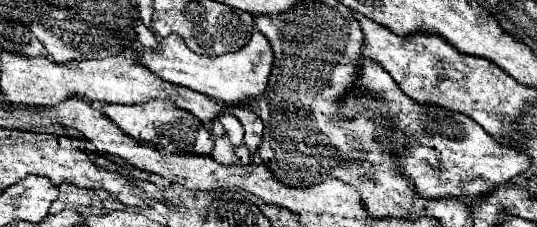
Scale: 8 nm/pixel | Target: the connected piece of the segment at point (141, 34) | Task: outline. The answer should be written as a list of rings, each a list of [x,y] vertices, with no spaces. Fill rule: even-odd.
[[[137,22],[137,26],[133,28],[135,30],[135,36],[137,36],[137,40],[143,44],[143,46],[151,46],[151,48],[155,48],[157,44],[159,44],[159,40],[157,40],[157,36],[153,36],[153,32],[149,32],[141,22]]]

